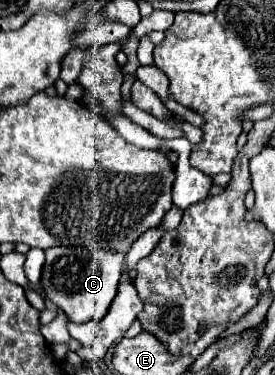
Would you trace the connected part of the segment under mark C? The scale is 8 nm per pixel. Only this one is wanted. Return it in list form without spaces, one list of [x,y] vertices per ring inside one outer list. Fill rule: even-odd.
[[[51,247],[45,251],[47,259],[43,265],[41,285],[45,295],[65,311],[69,321],[87,323],[91,319],[101,319],[113,297],[117,295],[117,285],[121,279],[125,253],[121,251],[101,251],[83,247]],[[63,269],[63,271],[57,271]]]

